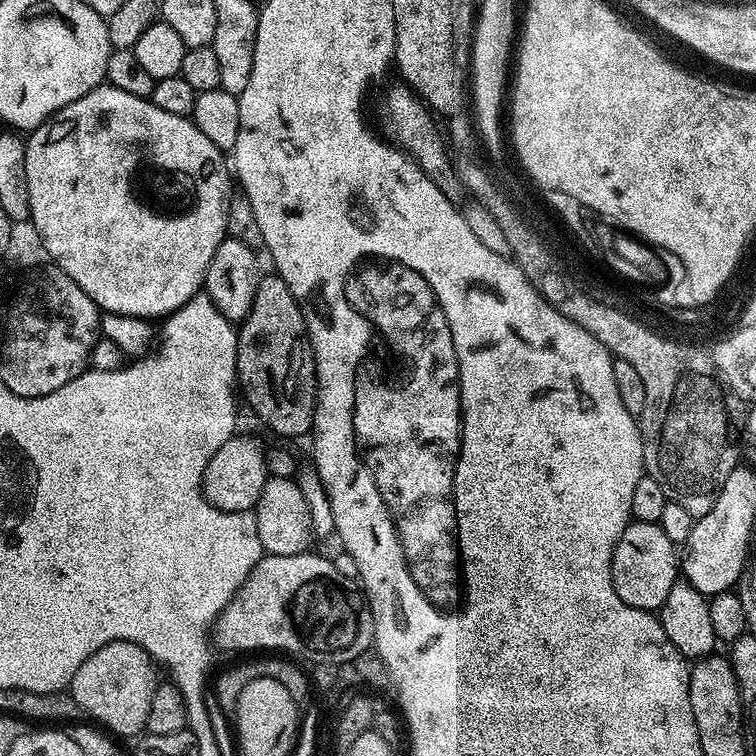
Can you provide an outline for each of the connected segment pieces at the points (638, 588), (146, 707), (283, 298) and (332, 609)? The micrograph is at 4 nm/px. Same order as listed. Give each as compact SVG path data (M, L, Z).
M629 522L614 546L612 581L614 590L618 590L618 598L622 598L626 606L655 613L666 602L666 594L670 594L670 590L678 583L677 545L666 538L659 524Z
M119 640L102 646L74 674L70 685L70 694L78 702L81 713L91 718L101 729L107 730L113 737L132 736L136 738L146 729L146 714L150 714L150 698L158 683L157 665L152 657L134 642Z
M275 274L261 275L254 302L239 321L236 333L236 378L239 391L248 399L252 412L276 436L304 436L312 430L316 413L316 359L308 340L308 327L300 301L290 294L290 286Z
M314 552L261 556L244 585L216 620L214 636L219 647L221 644L240 652L247 648L268 648L264 650L279 650L301 661L344 666L351 665L358 654L369 651L376 631L367 596L353 581L338 574L327 555L315 556Z

